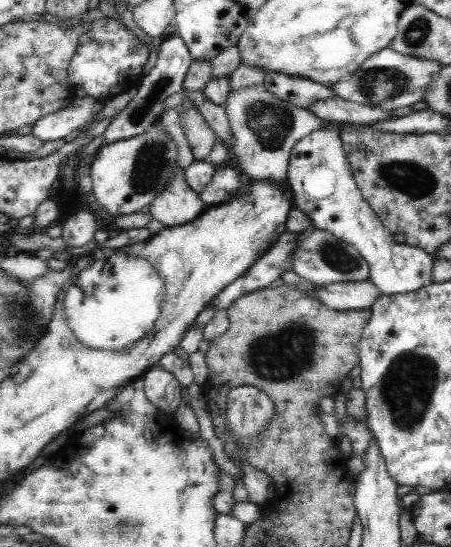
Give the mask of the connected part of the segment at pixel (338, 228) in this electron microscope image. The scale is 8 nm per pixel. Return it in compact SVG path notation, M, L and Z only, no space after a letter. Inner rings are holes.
M327 127L315 130L304 135L304 138L293 146L289 156L288 181L294 195L294 206L309 217L312 228L324 230L358 250L358 253L368 262L370 280L378 287L381 295L408 294L432 284L431 271L435 259L420 248L396 243L395 236L384 229L383 223L364 200L356 185L356 179L336 130Z

